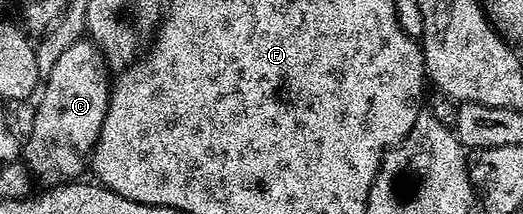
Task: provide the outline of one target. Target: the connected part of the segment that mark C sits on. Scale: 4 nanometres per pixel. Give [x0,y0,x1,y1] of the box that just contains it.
[21,40,112,187]

